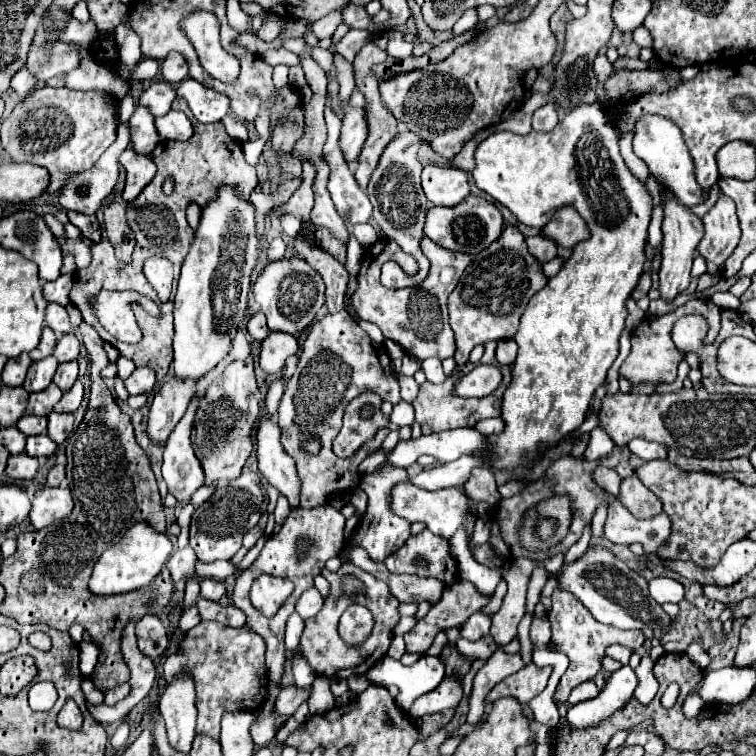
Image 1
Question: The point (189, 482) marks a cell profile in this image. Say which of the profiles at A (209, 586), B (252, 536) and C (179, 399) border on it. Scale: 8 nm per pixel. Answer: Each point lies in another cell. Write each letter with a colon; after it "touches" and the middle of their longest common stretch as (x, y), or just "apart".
A: apart
B: apart
C: touches (180, 418)

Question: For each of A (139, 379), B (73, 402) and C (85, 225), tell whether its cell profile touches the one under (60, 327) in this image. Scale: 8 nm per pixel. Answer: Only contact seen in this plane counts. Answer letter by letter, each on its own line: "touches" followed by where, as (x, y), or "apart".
A: apart
B: apart
C: apart

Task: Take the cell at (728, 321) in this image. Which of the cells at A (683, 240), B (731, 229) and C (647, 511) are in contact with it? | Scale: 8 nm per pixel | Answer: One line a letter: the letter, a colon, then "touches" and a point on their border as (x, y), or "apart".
A: apart
B: apart
C: apart

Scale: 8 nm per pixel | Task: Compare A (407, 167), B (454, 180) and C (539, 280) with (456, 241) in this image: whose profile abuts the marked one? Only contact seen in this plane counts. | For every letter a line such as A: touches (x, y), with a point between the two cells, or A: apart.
A: touches (425, 221)
B: touches (450, 206)
C: touches (490, 244)

